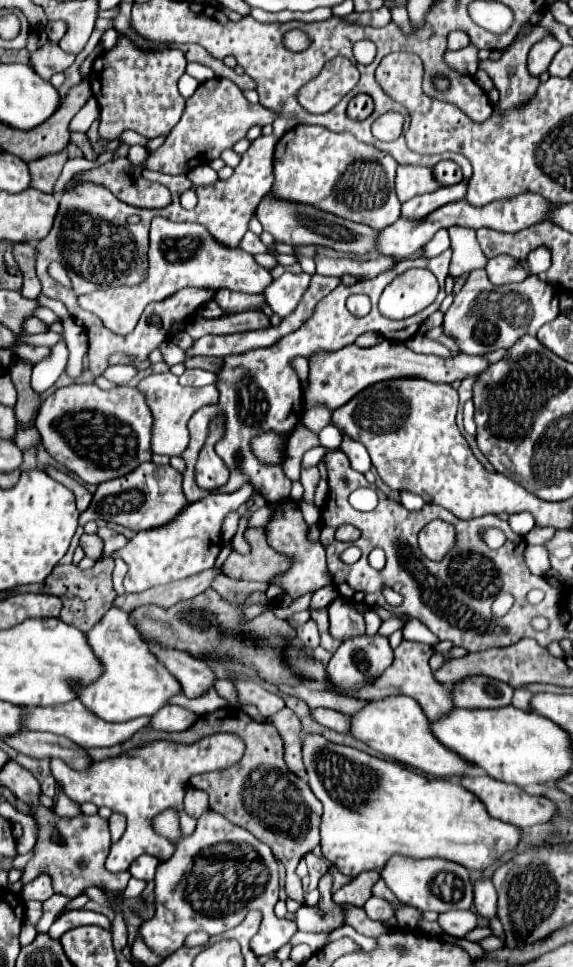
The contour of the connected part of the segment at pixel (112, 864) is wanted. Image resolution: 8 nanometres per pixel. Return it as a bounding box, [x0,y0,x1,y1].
[51,734,243,872]

